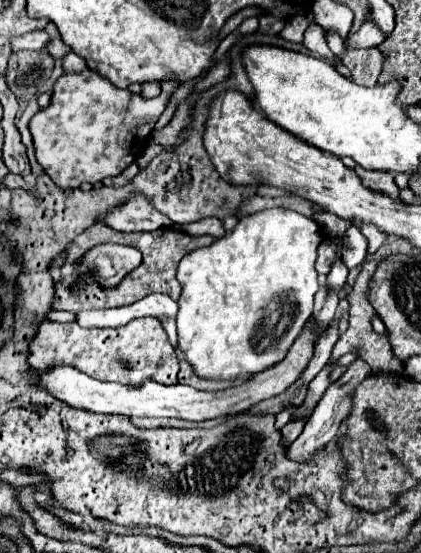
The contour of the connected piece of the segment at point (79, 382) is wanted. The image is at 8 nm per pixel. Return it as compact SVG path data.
M312 320L306 322L302 334L296 338L296 342L290 346L286 358L278 366L266 370L266 374L258 374L252 380L242 382L240 386L232 386L222 392L200 392L200 390L184 386L184 384L164 386L158 382L144 382L140 386L124 386L124 384L114 384L114 382L100 382L100 380L94 380L94 378L82 374L80 370L76 370L72 366L52 366L48 370L30 370L30 374L34 374L38 378L38 386L46 388L56 400L64 402L70 408L92 410L98 414L154 416L154 418L180 418L180 420L190 420L190 422L202 422L202 420L218 418L224 414L244 412L250 406L254 406L254 402L278 396L288 386L292 386L306 370L306 366L314 354L314 346L320 340L320 336L326 332L326 328L328 326L318 330L318 324L314 324Z

